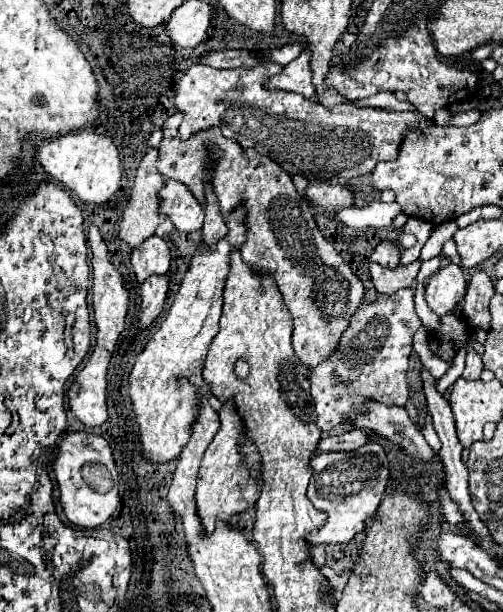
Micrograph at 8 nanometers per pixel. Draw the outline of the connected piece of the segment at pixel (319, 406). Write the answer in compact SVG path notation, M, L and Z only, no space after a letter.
M403 288L387 298L379 296L375 302L361 304L357 308L335 348L335 354L311 368L307 374L321 432L329 432L333 426L355 420L365 412L363 406L369 400L377 400L387 406L405 406L409 396L405 372L413 350L411 338L417 328L421 328L421 320L415 312L411 288Z

